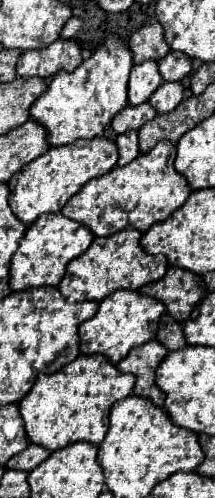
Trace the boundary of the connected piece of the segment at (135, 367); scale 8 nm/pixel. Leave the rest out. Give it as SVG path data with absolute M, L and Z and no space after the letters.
M150 340L142 346L130 350L130 354L116 366L120 372L124 372L124 374L128 372L128 374L136 376L132 394L152 400L154 406L158 406L158 408L164 406L166 396L162 396L162 390L158 390L158 386L154 382L154 374L166 354L168 354L168 350L162 344L158 344L158 340Z

